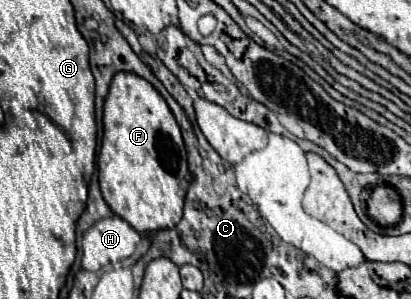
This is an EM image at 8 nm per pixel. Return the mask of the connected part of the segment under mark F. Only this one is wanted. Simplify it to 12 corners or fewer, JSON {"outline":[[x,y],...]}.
{"outline":[[119,71],[103,105],[103,199],[137,231],[181,221],[191,181],[161,93]]}

